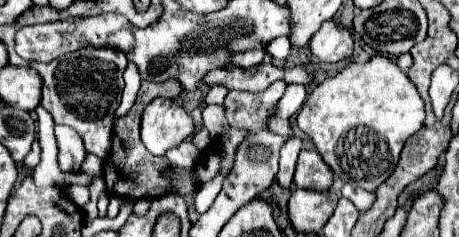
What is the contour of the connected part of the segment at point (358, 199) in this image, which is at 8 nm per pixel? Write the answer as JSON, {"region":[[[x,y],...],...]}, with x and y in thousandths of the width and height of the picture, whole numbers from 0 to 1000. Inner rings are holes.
{"region":[[[752,772],[752,781],[747,781],[743,814],[747,814],[747,831],[765,840],[782,890],[804,882],[804,873],[808,873],[808,857],[817,848],[817,814],[800,814],[795,797],[769,789],[769,781],[760,781],[760,772]]]}

